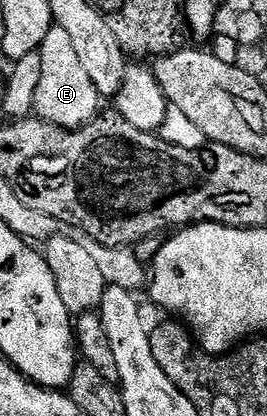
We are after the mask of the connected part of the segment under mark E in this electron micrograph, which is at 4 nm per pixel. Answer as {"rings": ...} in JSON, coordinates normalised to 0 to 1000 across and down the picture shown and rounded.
{"rings":[[[195,60],[142,127],[154,137],[154,204],[139,209],[127,274],[217,305],[270,310],[348,293],[378,267],[378,231],[363,204],[333,190],[333,175],[318,175],[258,79]]]}

